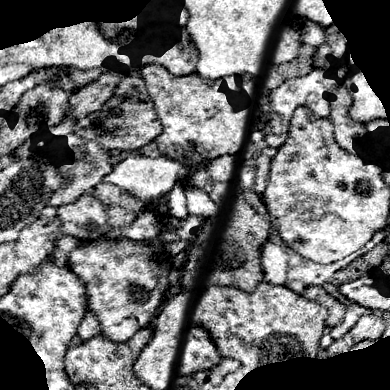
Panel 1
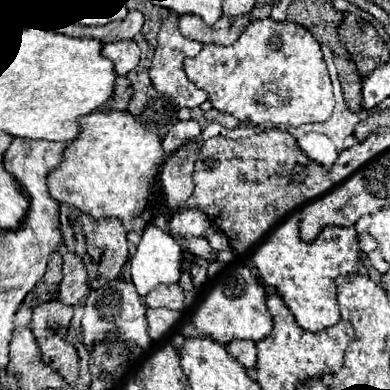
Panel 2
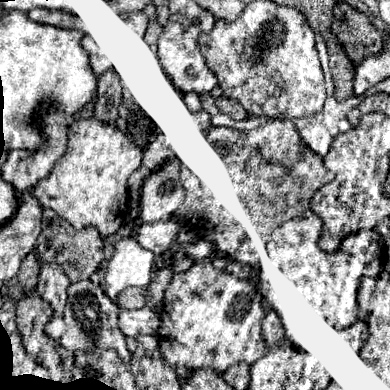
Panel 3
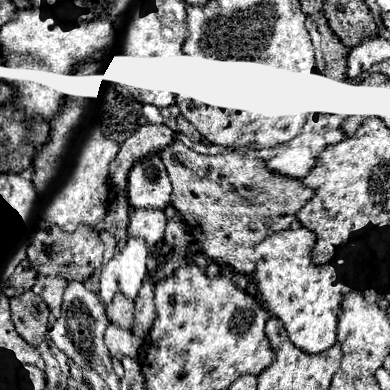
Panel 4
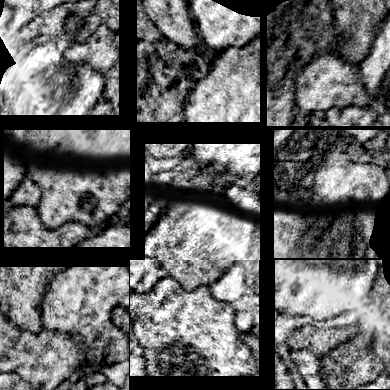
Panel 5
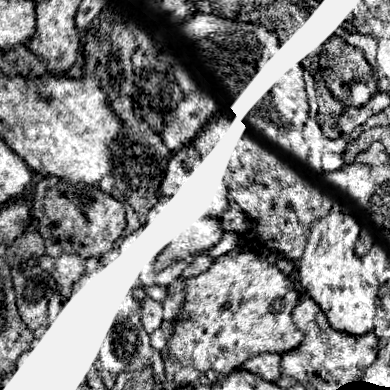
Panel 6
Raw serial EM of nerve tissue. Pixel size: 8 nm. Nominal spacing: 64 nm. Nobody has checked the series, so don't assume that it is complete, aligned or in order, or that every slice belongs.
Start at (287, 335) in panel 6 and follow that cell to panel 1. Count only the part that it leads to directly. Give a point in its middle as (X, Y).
(128, 281)

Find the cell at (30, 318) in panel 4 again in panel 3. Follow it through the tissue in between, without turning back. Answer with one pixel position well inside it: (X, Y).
(33, 312)

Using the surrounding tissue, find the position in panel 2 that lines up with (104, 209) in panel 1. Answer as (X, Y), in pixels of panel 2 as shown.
(168, 309)

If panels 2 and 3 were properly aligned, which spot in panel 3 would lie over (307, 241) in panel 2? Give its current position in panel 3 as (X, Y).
(324, 247)

